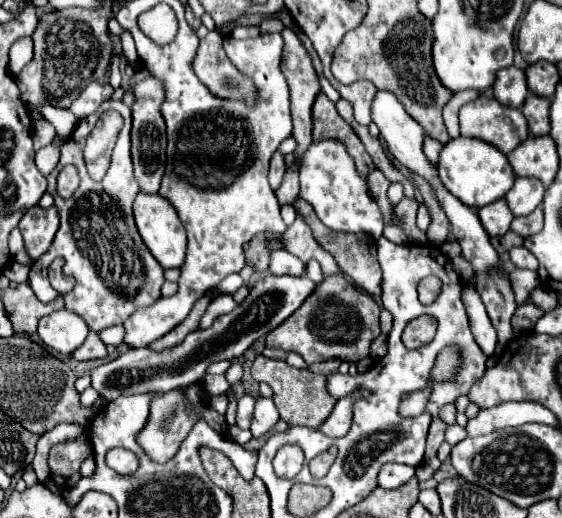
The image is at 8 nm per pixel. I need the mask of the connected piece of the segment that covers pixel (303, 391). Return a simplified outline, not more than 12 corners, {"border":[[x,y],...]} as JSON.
{"border":[[256,356],[252,378],[274,390],[288,426],[318,428],[332,412],[326,378]]}

